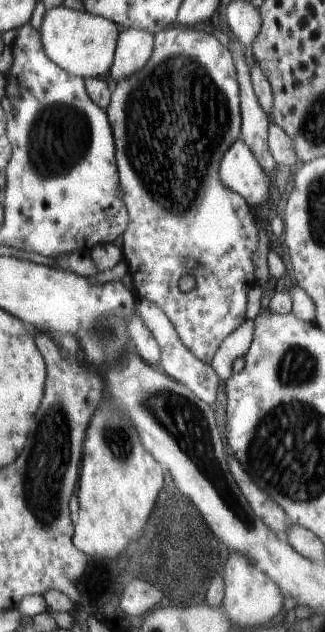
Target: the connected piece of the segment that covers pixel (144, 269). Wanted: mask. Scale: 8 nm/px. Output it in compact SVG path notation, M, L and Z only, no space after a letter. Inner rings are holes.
M174 25L163 29L154 34L154 53L148 63L139 69L129 78L120 80L116 85L111 85L111 100L109 103L108 121L112 127L114 143L116 143L116 163L118 163L118 175L120 175L120 185L124 191L123 202L127 206L129 213L129 224L127 231L124 232L124 244L121 247L123 260L127 263L127 274L131 277L133 287L132 295L139 299L146 298L153 301L172 322L178 332L180 341L205 364L210 364L216 350L220 344L230 335L239 325L246 321L246 295L248 291L257 285L257 277L254 277L254 253L259 245L259 233L254 217L250 213L249 202L244 201L239 193L233 189L228 189L220 183L218 177L218 165L222 155L226 155L227 149L240 137L240 99L238 99L238 82L235 63L230 57L229 49L222 47L212 35L204 31L198 31L190 26ZM210 195L210 231L190 231L192 223L196 225L196 215L200 211L200 205L204 203L204 197ZM184 275L192 275L195 279L195 287L188 292L182 292L178 288L178 281Z

